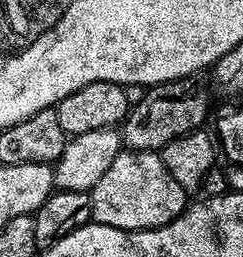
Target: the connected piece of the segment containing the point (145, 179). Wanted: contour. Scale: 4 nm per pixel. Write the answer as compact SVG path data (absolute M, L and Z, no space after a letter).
M121 150L88 194L92 222L124 231L154 231L175 221L187 206L187 192L167 173L167 165L155 151Z

